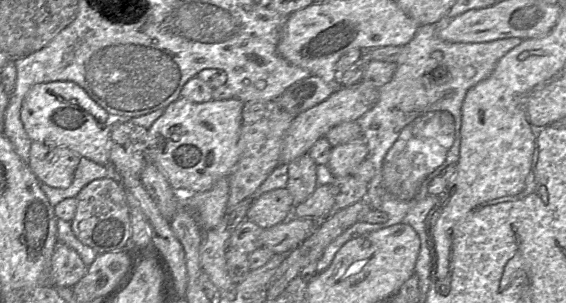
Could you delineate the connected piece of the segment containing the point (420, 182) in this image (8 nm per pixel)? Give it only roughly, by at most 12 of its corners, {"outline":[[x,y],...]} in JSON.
{"outline":[[418,27],[356,120],[375,168],[358,221],[325,248],[402,223],[457,164],[467,91],[523,41]]}

